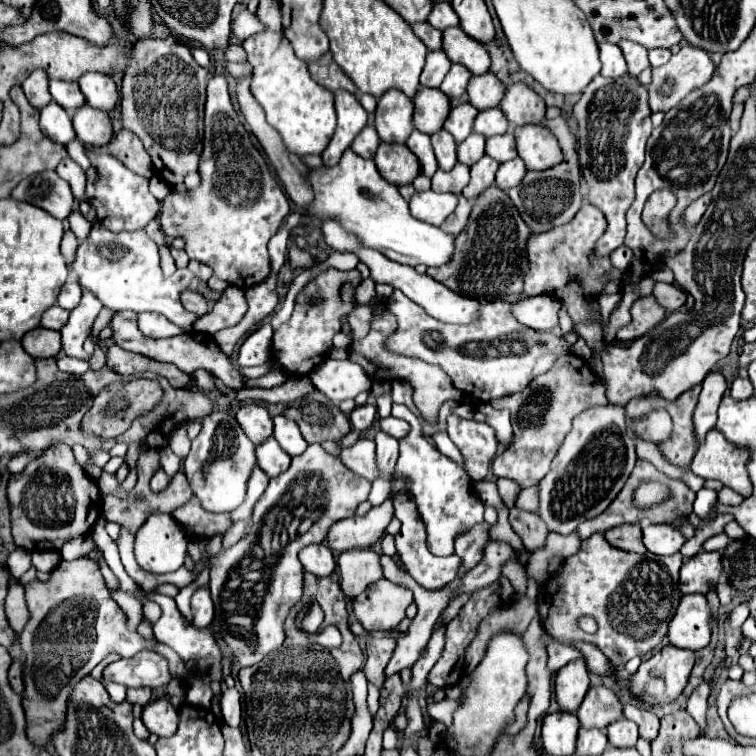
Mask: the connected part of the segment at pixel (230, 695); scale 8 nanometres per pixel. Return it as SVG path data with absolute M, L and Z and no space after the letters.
M235 687L227 689L221 697L221 713L223 721L231 727L238 728L242 722L241 694Z

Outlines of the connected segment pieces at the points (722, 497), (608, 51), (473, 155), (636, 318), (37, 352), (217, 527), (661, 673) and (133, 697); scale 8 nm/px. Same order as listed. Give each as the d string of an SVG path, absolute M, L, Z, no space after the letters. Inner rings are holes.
M723 487L718 493L718 500L722 504L736 506L742 503L743 496L728 487Z
M599 43L599 51L601 51L601 75L603 77L623 77L627 75L627 63L623 59L623 53L617 45L613 43Z
M471 133L463 143L457 145L457 159L459 159L459 163L473 165L483 155L485 155L485 137L479 135L479 133Z
M635 301L631 307L631 315L631 325L617 331L617 339L621 341L633 341L651 331L665 319L665 309L661 309L655 301Z
M35 327L21 339L21 345L35 359L57 357L61 353L61 335L59 335L59 331Z
M195 497L189 499L189 503L185 503L183 507L177 507L173 511L173 517L185 527L185 533L189 537L209 537L209 529L213 533L225 533L231 525L229 515L203 511Z
M665 645L651 659L643 661L637 675L637 687L645 687L653 699L671 703L677 699L687 685L691 669L695 665L695 653L689 649L679 649Z
M141 687L141 689L127 689L127 701L129 701L129 703L145 705L149 699L151 699L151 689L149 689L149 687Z

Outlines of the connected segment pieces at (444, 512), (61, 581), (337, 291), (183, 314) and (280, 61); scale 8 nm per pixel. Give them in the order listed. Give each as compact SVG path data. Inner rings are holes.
M393 405L391 415L401 417L411 425L411 433L399 441L401 455L395 467L395 479L407 483L409 495L417 503L419 515L427 527L427 535L429 539L435 539L435 545L427 545L429 551L437 557L453 555L455 537L471 529L475 523L481 523L485 507L481 499L473 495L473 483L469 475L465 475L465 469L451 461L449 457L445 457L431 441L427 441L417 415L413 415L405 405Z
M91 559L61 561L49 581L25 585L25 599L31 619L17 641L25 657L23 665L23 709L27 717L27 737L35 747L49 747L53 735L61 731L67 717L67 703L77 683L93 671L109 653L133 657L143 649L153 651L153 643L137 631L129 631L127 615L109 597L103 575Z
M329 269L321 273L321 279L311 281L297 297L295 311L287 323L283 323L273 333L273 359L281 365L281 369L287 375L309 375L313 369L317 369L323 359L331 351L331 339L335 333L341 331L341 323L345 315L355 307L353 289L361 281L361 275L357 269L353 271L337 271Z
M93 225L91 235L79 245L77 257L73 263L73 271L79 275L81 287L93 291L97 299L115 311L155 311L165 315L171 323L185 327L193 325L197 319L195 315L189 315L179 295L189 289L191 277L195 277L191 271L177 271L175 277L165 279L163 271L159 267L159 253L155 241L145 231L125 231L125 233L109 233L103 231L101 225Z
M257 33L243 41L243 49L253 65L251 93L265 111L267 123L281 135L287 151L297 157L323 153L335 131L333 93L311 79L307 65L297 59L293 47L285 43L281 33Z

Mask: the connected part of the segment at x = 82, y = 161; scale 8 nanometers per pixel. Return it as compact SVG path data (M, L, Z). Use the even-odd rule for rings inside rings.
M73 139L73 141L67 145L67 153L69 153L69 157L71 157L75 163L79 163L83 169L89 169L89 159L85 159L85 147L83 147L83 143L81 143L79 139Z

